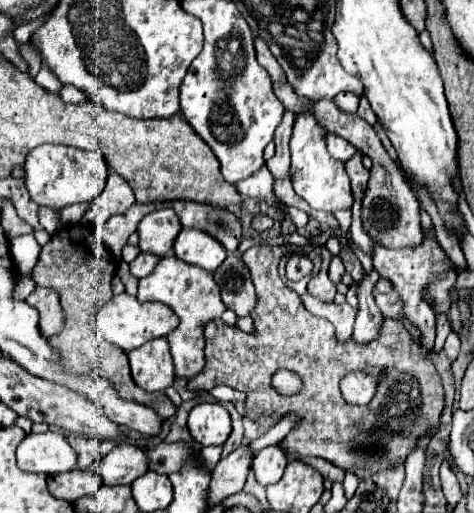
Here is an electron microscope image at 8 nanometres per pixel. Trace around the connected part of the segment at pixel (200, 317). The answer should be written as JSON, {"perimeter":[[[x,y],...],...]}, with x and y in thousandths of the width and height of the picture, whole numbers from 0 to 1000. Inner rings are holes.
{"perimeter":[[[348,499],[327,530],[319,538],[306,538],[293,546],[293,573],[289,581],[297,589],[306,585],[323,585],[323,589],[340,589],[348,596],[357,596],[382,624],[378,639],[369,647],[361,647],[352,655],[357,674],[361,674],[361,694],[369,706],[369,729],[373,733],[390,733],[403,737],[411,733],[420,721],[428,721],[428,674],[432,674],[432,659],[428,659],[428,639],[437,632],[437,624],[462,620],[475,604],[475,593],[466,589],[466,573],[462,573],[462,558],[449,546],[449,534],[420,522],[420,519],[403,519],[369,499]]]}

